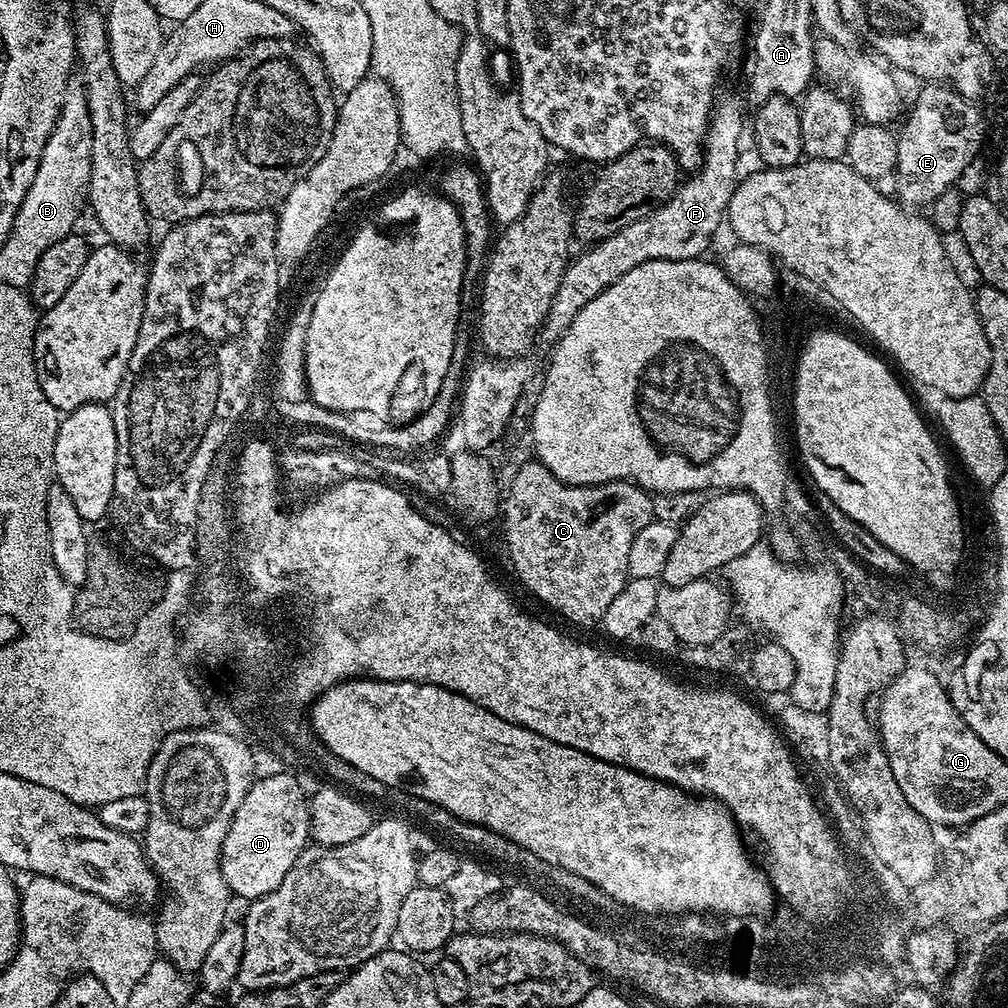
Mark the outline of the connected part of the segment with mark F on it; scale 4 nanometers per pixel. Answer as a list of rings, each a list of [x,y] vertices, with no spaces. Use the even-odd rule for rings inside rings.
[[[728,96],[713,107],[712,120],[708,123],[708,137],[703,142],[704,161],[695,173],[677,187],[676,193],[666,203],[638,222],[630,222],[613,236],[597,240],[580,257],[573,259],[564,269],[564,277],[548,318],[544,321],[542,340],[555,345],[564,331],[574,322],[576,315],[598,294],[602,294],[622,274],[630,274],[638,266],[651,260],[695,260],[705,255],[712,235],[725,223],[730,194],[734,194],[740,180],[738,158],[742,151],[740,139],[746,136],[743,99]]]

